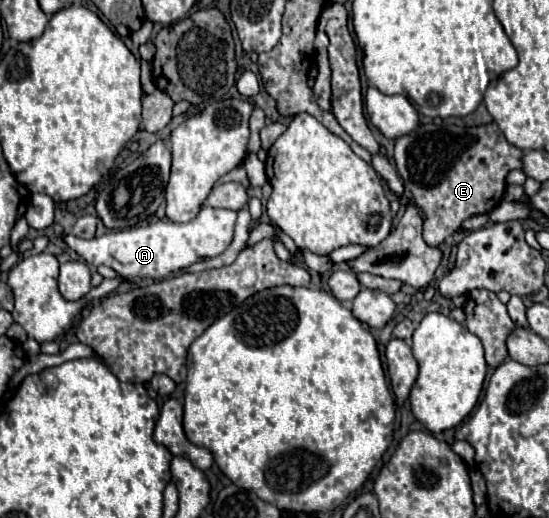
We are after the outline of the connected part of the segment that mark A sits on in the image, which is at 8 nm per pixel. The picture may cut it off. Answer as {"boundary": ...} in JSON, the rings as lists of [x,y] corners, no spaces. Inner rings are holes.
{"boundary":[[[203,205],[199,215],[189,223],[171,223],[167,219],[143,223],[123,231],[109,231],[97,239],[79,239],[75,235],[65,235],[65,243],[75,249],[87,263],[107,265],[117,271],[117,275],[127,281],[141,279],[163,279],[169,273],[181,271],[191,263],[207,257],[221,255],[233,241],[237,213],[227,209],[213,209]]]}

